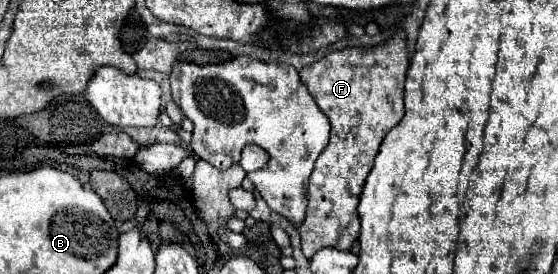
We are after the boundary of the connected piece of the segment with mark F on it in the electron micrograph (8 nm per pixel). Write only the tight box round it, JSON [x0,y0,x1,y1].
[300,32,408,258]

